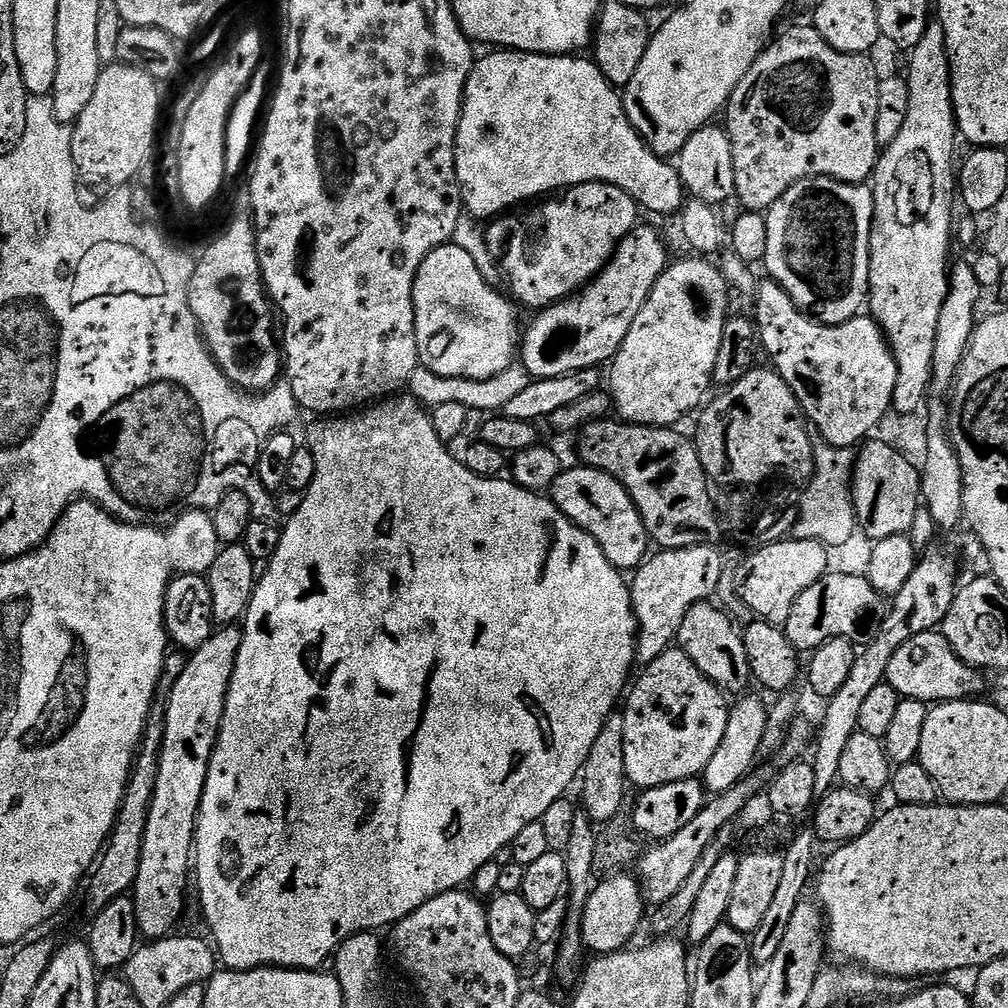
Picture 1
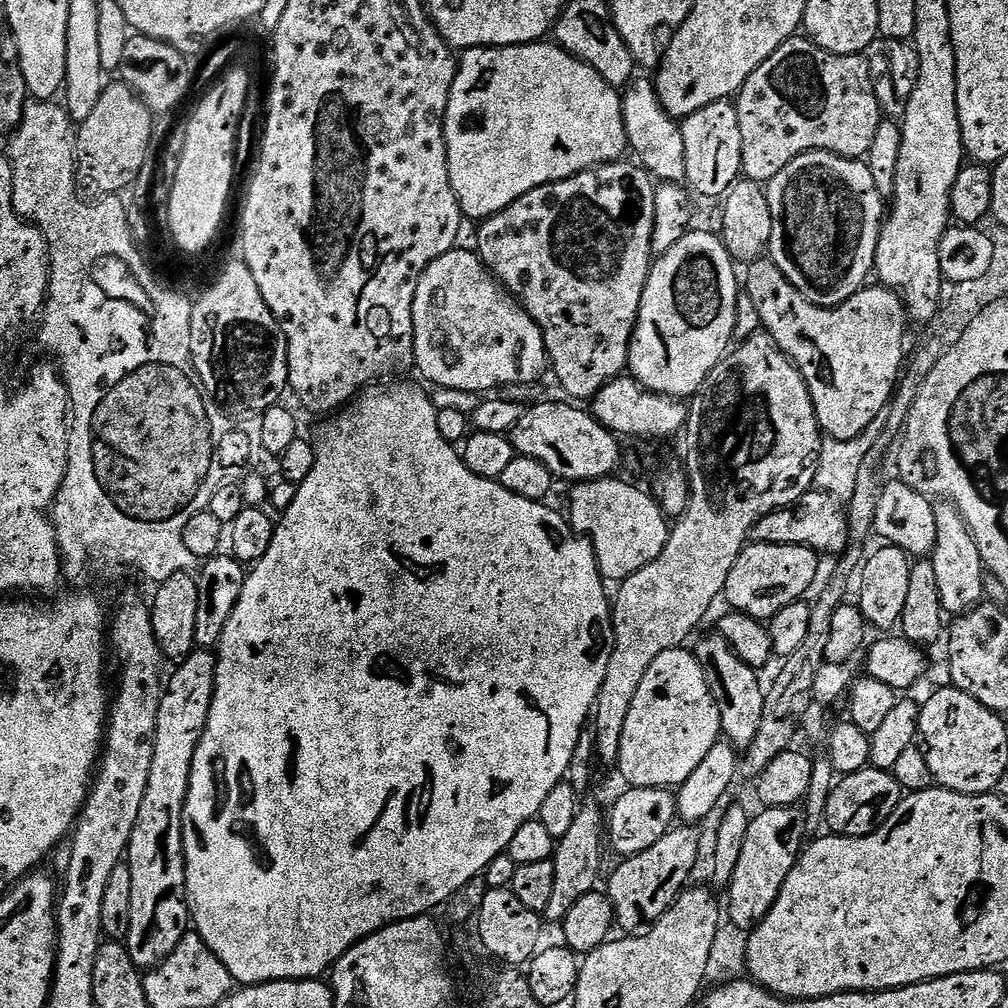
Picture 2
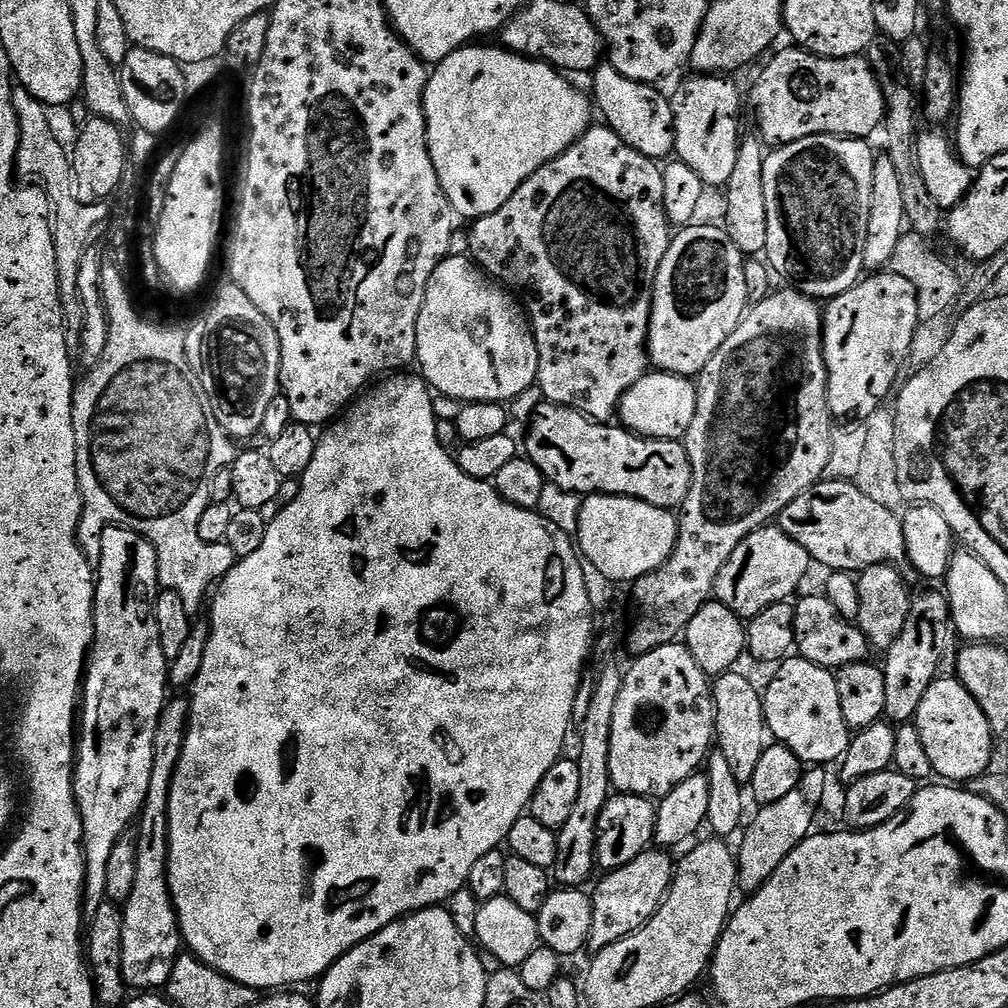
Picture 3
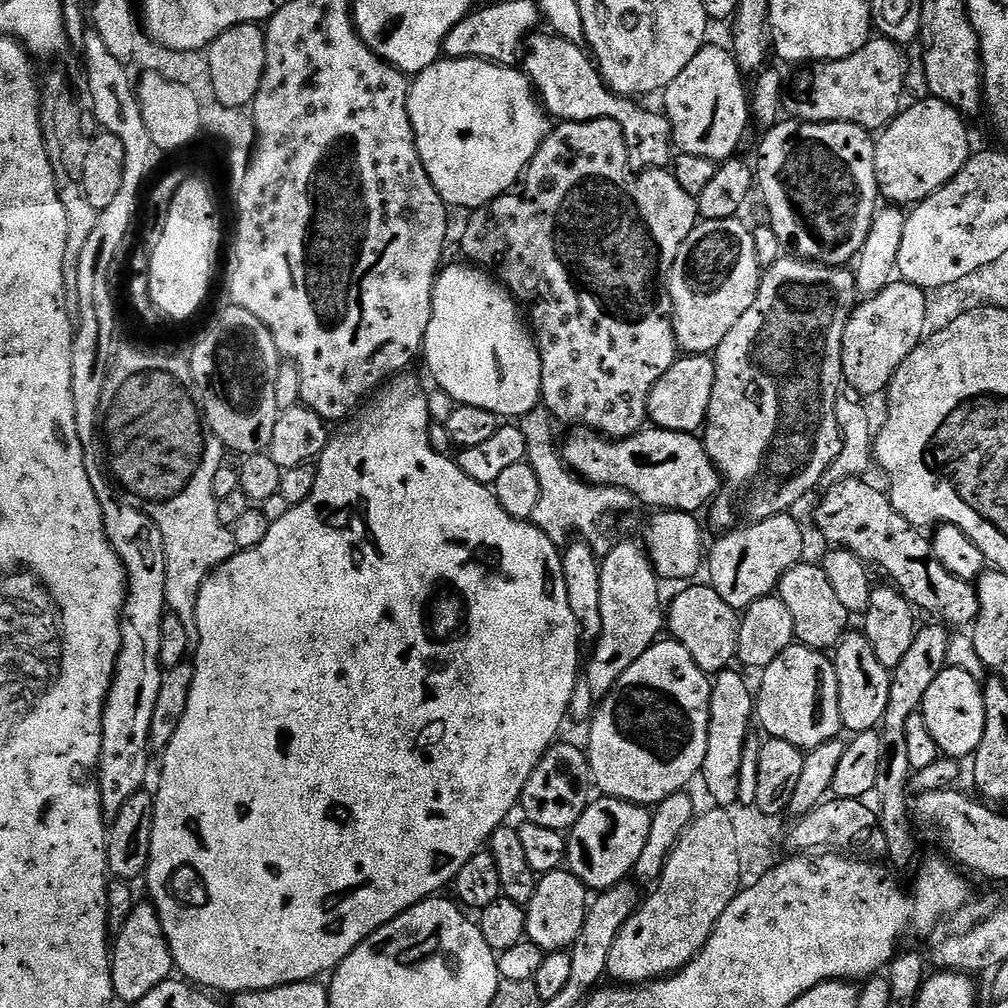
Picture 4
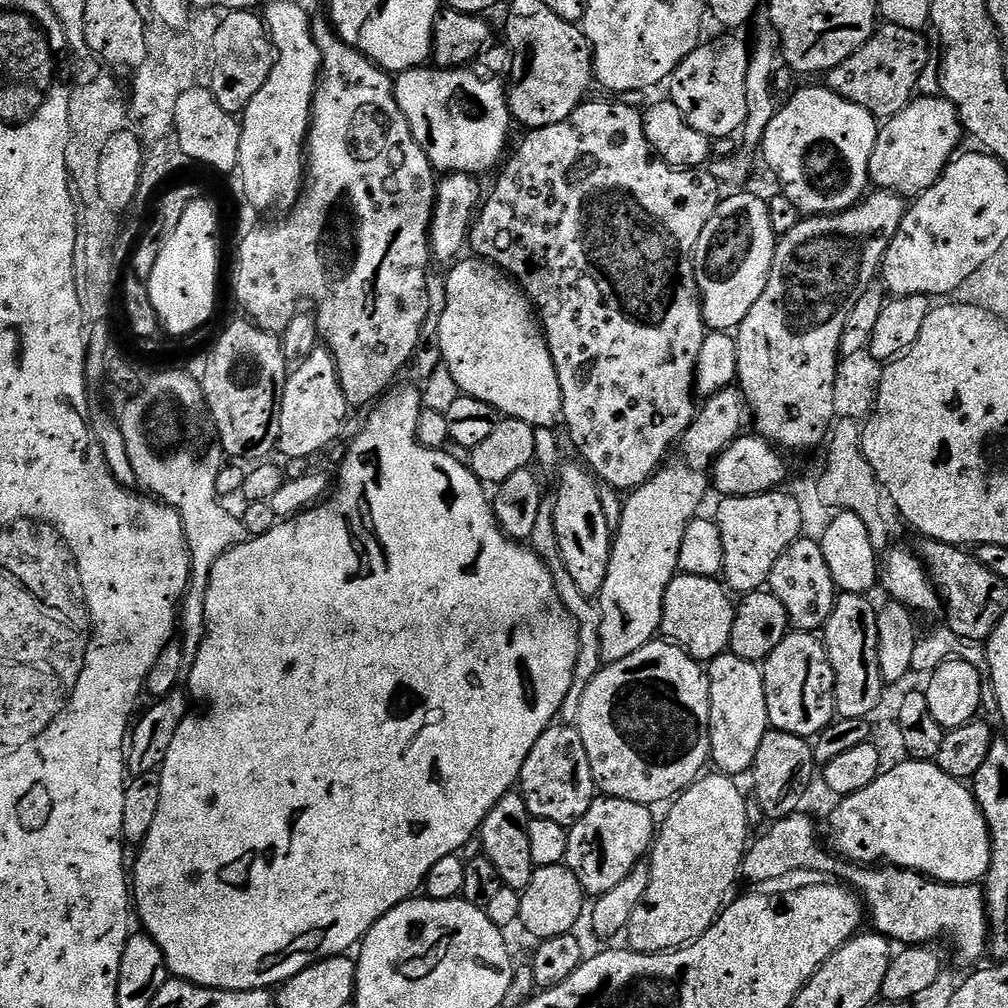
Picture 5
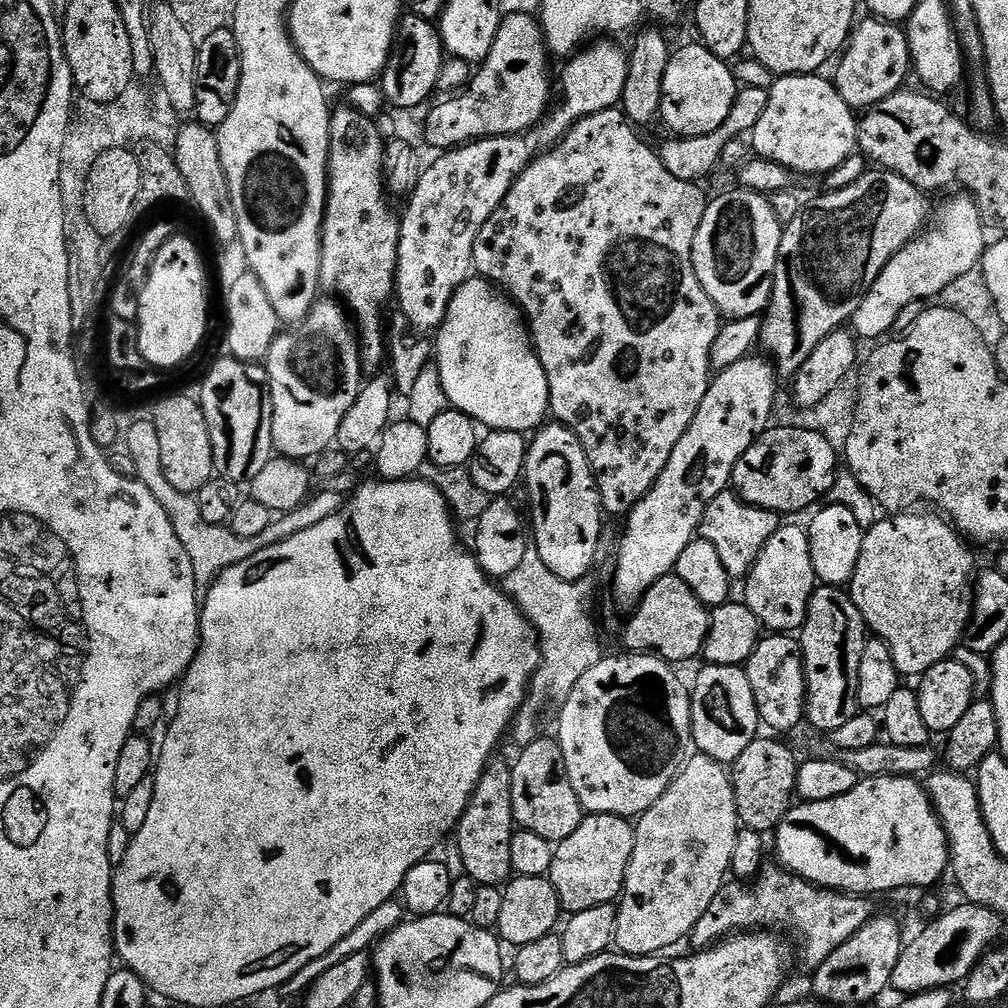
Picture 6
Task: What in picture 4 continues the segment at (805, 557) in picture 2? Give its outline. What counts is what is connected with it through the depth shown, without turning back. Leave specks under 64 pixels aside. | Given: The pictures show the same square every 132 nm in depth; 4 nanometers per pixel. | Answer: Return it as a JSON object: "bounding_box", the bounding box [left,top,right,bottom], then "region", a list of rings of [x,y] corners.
{"bounding_box":[706,514,803,610],"region":[[[781,514],[754,520],[725,531],[721,536],[724,537],[713,548],[711,545],[706,556],[707,579],[710,587],[737,610],[748,610],[771,597],[779,589],[780,579],[801,563],[803,530],[795,515]]]}

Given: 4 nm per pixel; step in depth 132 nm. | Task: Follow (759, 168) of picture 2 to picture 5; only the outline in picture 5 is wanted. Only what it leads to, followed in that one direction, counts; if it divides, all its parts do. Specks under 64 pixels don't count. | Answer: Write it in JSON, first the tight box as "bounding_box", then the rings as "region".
{"bounding_box":[826,27,924,118],"region":[[[885,27],[877,31],[846,62],[827,73],[826,84],[837,96],[864,108],[871,116],[891,118],[896,116],[917,95],[916,83],[923,70],[924,52],[920,49],[917,33],[904,28]]]}

